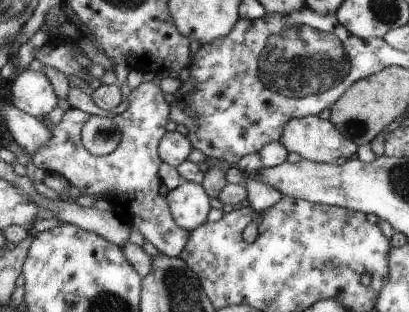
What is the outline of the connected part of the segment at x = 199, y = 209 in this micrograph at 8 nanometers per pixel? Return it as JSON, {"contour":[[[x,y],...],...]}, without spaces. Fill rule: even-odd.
{"contour":[[[184,180],[176,189],[169,191],[165,198],[178,226],[190,232],[206,222],[212,208],[210,195],[201,183]]]}

